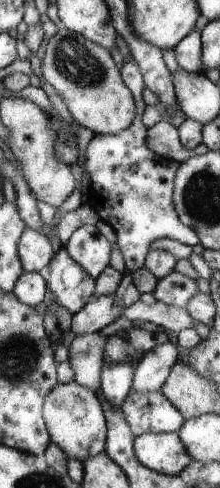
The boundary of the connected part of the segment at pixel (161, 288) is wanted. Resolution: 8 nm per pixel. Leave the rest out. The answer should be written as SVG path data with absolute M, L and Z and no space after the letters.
M175 271L158 281L159 285L154 291L154 296L157 301L165 305L185 308L187 301L200 292L195 280Z

